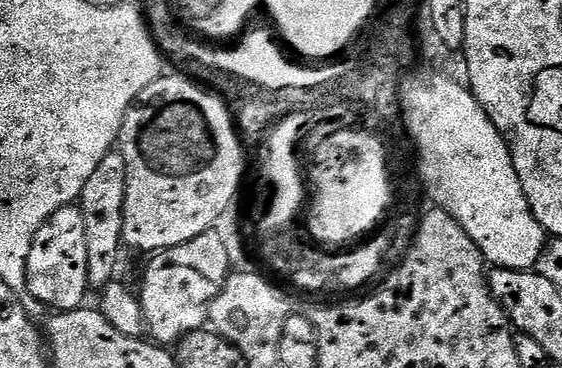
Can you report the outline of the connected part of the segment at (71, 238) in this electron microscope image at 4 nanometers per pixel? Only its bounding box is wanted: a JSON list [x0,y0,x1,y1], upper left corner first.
[26,205,92,311]

